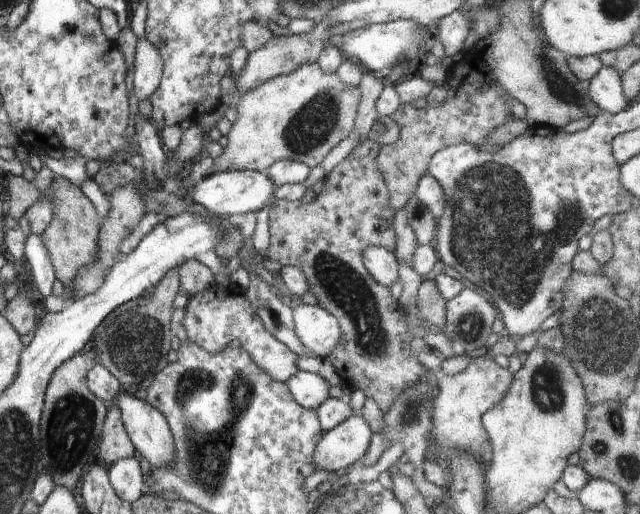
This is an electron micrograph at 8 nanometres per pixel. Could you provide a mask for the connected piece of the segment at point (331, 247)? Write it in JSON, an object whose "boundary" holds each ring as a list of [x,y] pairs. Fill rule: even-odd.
{"boundary":[[[370,138],[362,140],[341,163],[325,178],[325,185],[310,204],[301,200],[273,199],[269,212],[270,247],[268,255],[272,261],[283,266],[297,267],[306,276],[309,292],[318,300],[320,307],[329,311],[339,323],[341,331],[338,345],[325,359],[328,359],[341,379],[351,382],[356,389],[362,389],[365,397],[376,402],[385,414],[397,398],[411,386],[430,385],[431,371],[418,362],[418,354],[412,352],[408,334],[407,315],[402,305],[392,298],[390,288],[381,286],[368,273],[363,262],[366,246],[382,246],[395,251],[397,235],[393,228],[395,211],[389,200],[389,191],[375,162],[382,146]]]}

